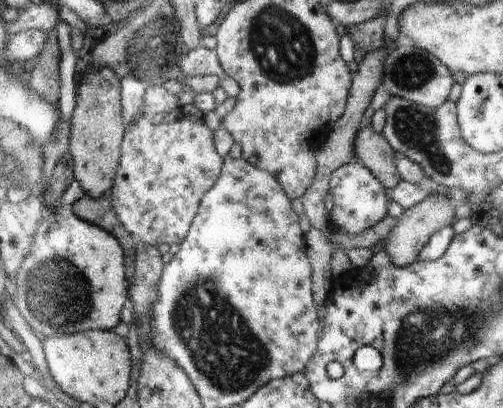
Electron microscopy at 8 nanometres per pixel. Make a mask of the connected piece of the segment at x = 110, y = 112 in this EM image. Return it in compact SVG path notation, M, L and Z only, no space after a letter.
M106 67L81 75L77 104L71 117L69 154L73 159L74 177L91 198L102 197L113 186L125 126L121 116L121 78Z

